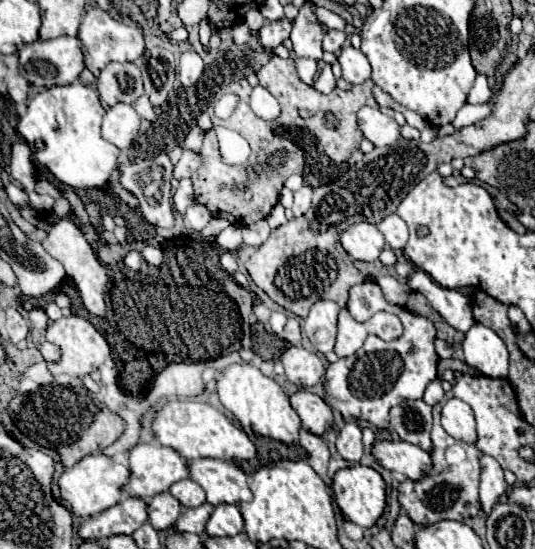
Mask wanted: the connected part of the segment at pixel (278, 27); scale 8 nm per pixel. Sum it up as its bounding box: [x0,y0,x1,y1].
[257,19,291,49]

